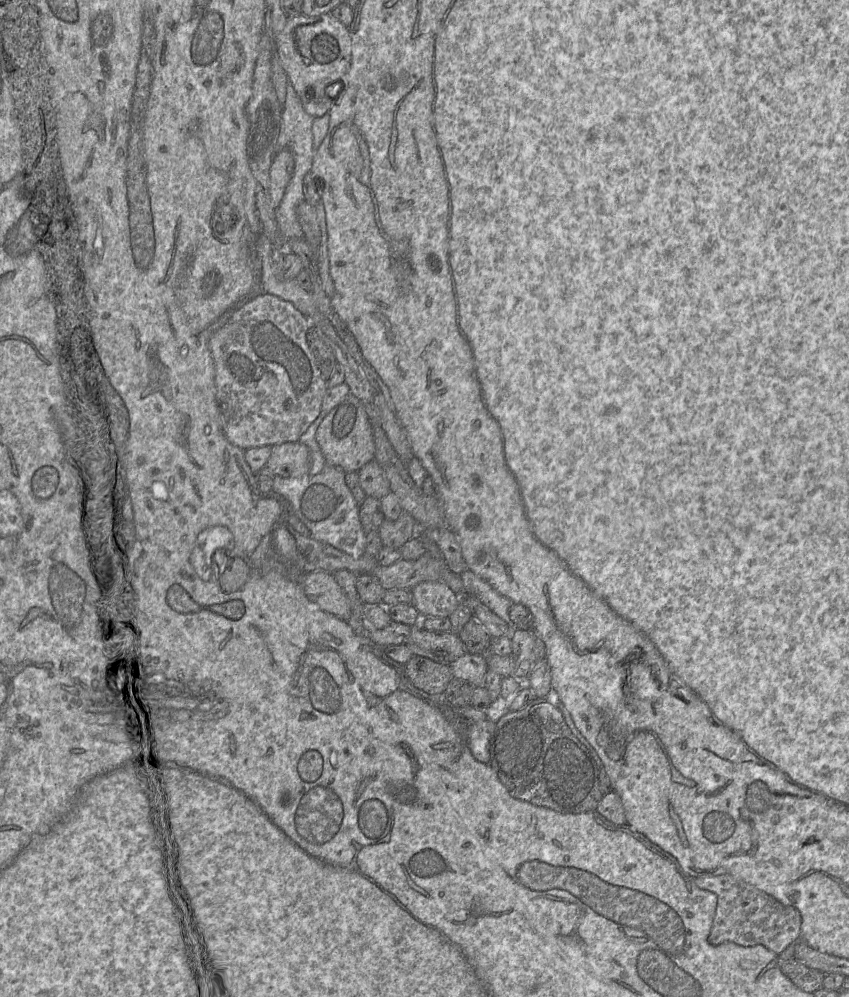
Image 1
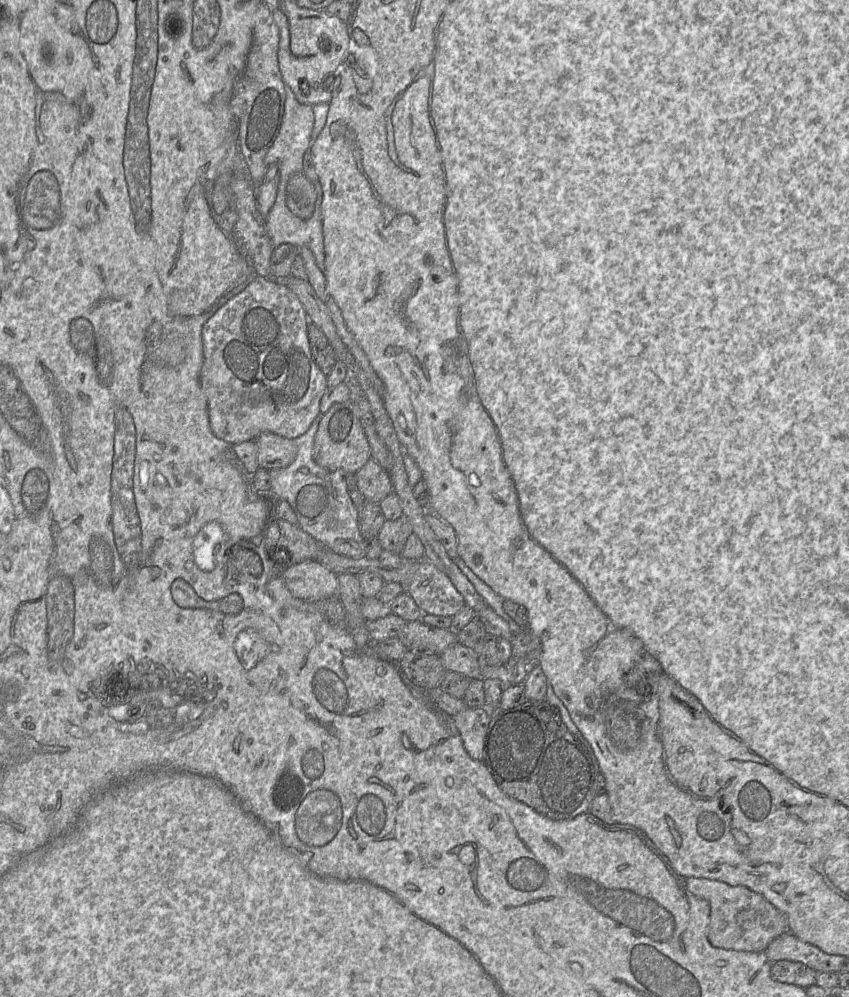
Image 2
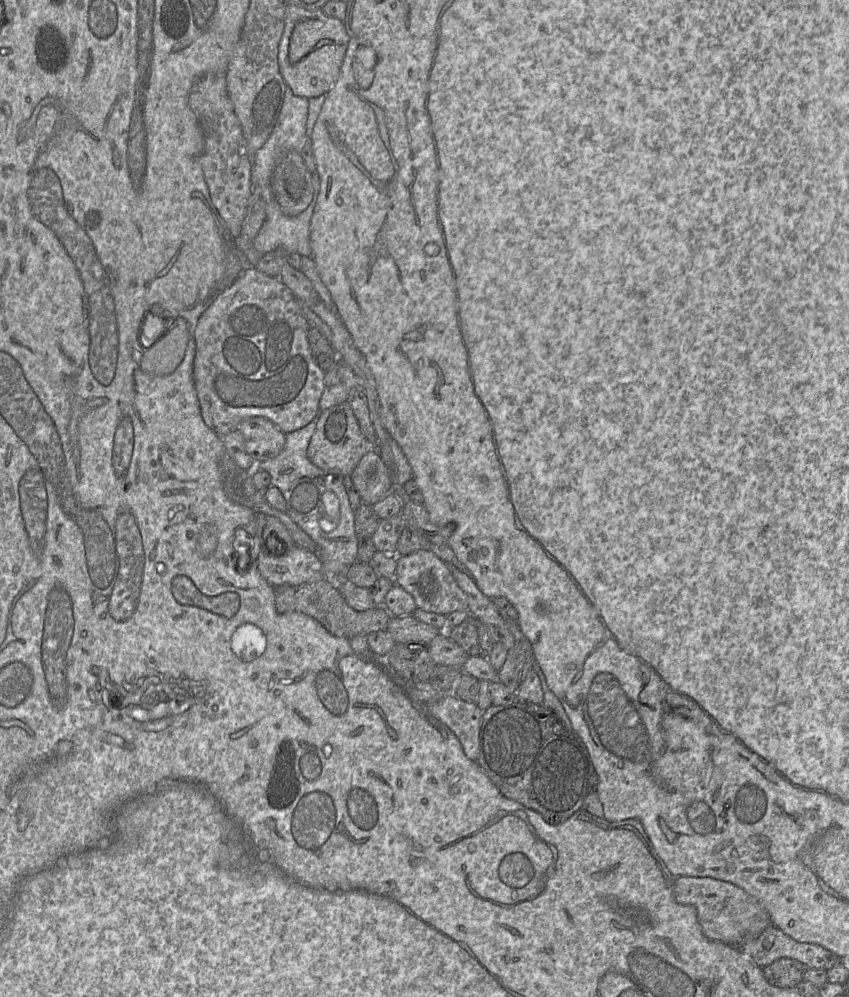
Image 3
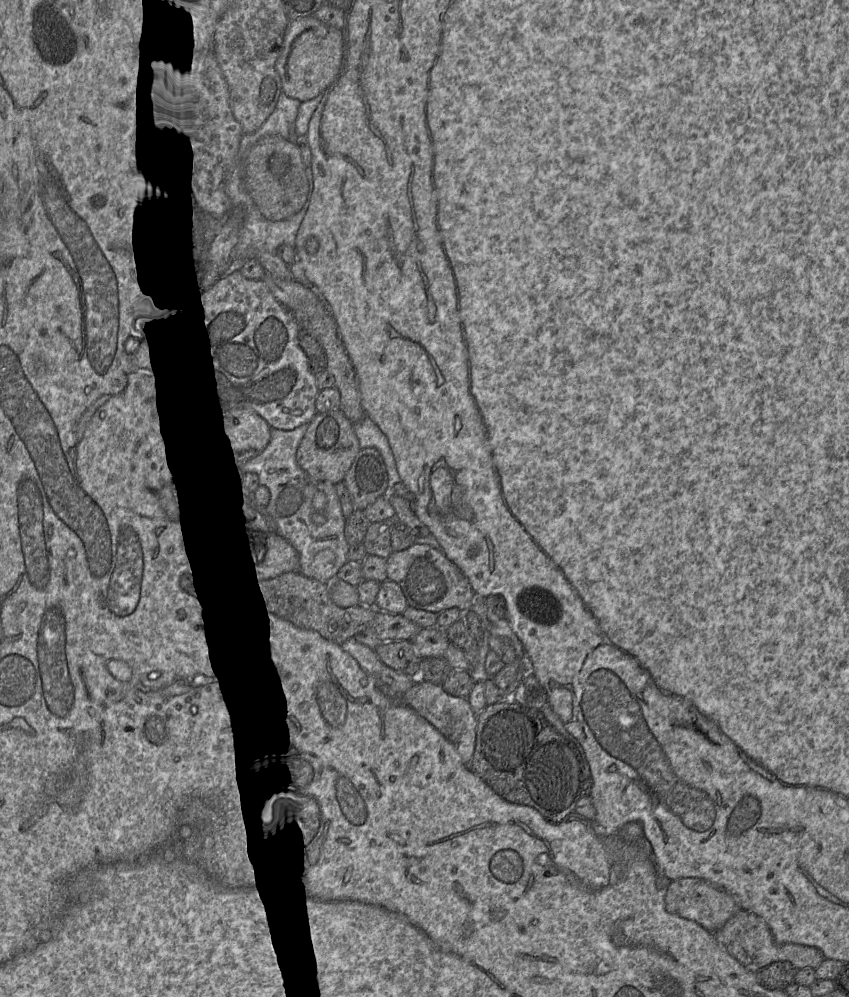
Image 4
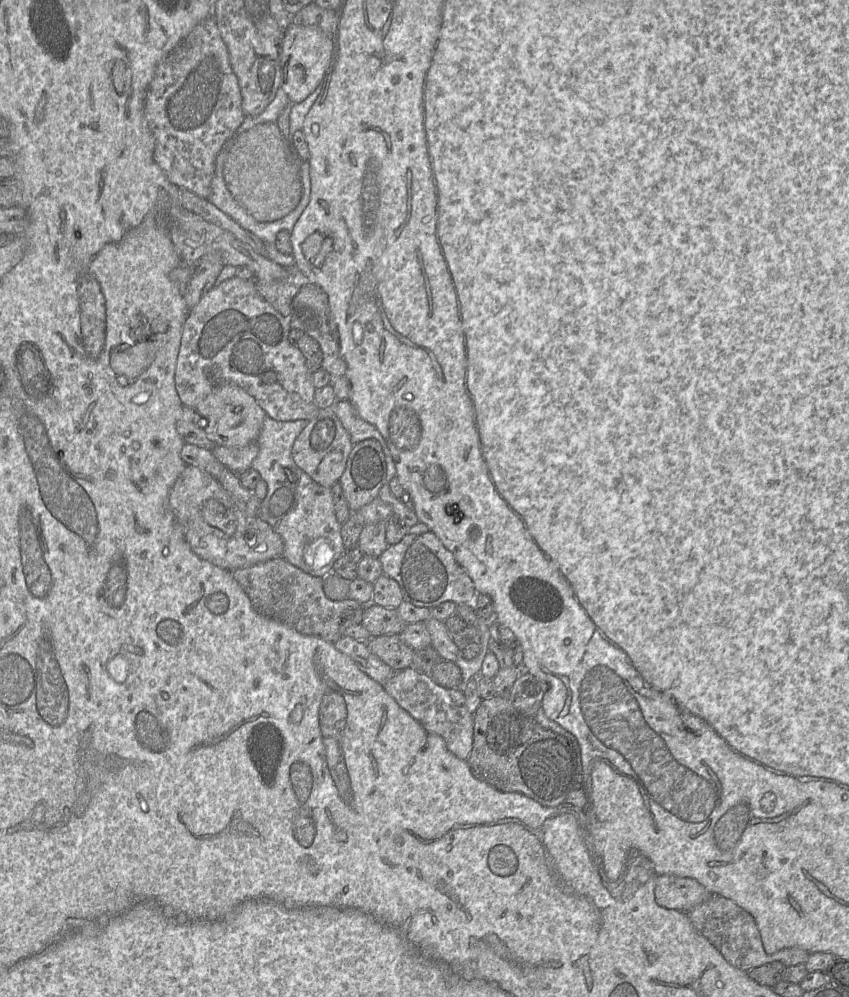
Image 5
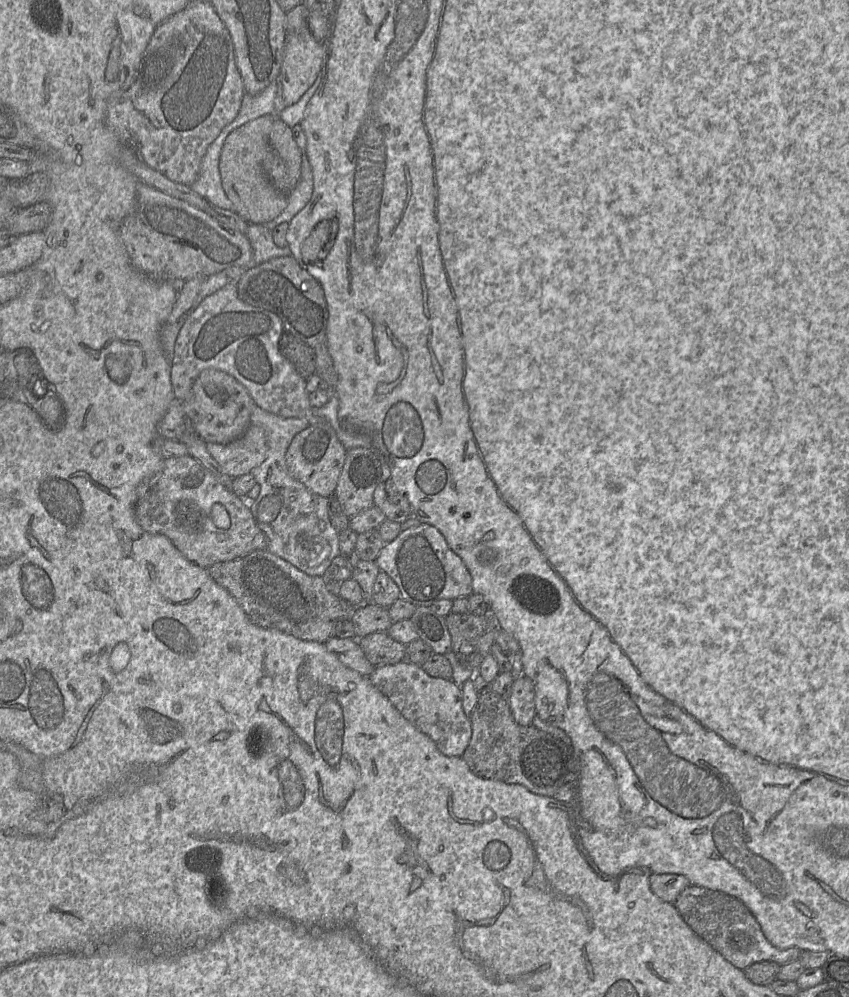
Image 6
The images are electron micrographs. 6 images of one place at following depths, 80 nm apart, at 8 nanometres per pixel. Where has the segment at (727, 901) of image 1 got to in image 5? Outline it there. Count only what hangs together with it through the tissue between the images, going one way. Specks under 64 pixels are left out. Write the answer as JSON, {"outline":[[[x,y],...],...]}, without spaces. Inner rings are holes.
{"outline":[[[663,875],[656,879],[654,895],[660,906],[686,913],[713,894],[695,879]]]}

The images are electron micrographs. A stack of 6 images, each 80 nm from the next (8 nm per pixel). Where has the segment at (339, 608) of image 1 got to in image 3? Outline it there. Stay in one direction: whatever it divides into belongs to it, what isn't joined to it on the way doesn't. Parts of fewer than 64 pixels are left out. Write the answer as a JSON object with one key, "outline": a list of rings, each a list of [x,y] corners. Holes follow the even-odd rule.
{"outline":[[[263,545],[256,560],[261,576],[273,587],[298,586],[326,579],[318,556],[295,545],[284,555],[273,555]]]}

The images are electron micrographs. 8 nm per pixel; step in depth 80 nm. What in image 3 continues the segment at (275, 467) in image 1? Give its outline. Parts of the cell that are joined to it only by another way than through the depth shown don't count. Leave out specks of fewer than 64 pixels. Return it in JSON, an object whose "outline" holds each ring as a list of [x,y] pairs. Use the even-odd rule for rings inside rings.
{"outline":[[[251,417],[237,427],[242,435],[245,450],[255,462],[276,457],[284,448],[285,433],[264,417]]]}

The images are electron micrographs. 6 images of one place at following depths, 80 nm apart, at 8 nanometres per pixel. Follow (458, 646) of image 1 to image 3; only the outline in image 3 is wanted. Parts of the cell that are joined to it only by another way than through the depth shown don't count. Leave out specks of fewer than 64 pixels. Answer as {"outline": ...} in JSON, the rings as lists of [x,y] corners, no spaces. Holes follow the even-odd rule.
{"outline":[[[391,616],[386,632],[396,643],[420,644],[425,647],[442,631],[414,616]]]}

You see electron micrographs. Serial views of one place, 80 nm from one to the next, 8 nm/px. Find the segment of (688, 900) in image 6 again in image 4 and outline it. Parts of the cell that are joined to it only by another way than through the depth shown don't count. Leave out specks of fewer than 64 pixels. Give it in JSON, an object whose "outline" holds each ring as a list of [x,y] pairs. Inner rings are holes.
{"outline":[[[743,909],[730,918],[721,929],[713,932],[713,934],[716,940],[720,942],[737,961],[755,973],[779,961],[790,962],[797,970],[802,968],[814,968],[815,970],[826,959],[820,950],[811,946],[777,943],[767,923],[760,916],[744,911]]]}

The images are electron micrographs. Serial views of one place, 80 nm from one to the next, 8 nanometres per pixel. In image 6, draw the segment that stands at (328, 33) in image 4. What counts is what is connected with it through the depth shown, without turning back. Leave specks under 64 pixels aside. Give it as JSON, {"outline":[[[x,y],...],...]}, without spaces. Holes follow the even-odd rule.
{"outline":[[[287,33],[281,67],[281,84],[286,104],[296,103],[313,85],[322,71],[325,59],[325,42],[317,41],[311,34]]]}

